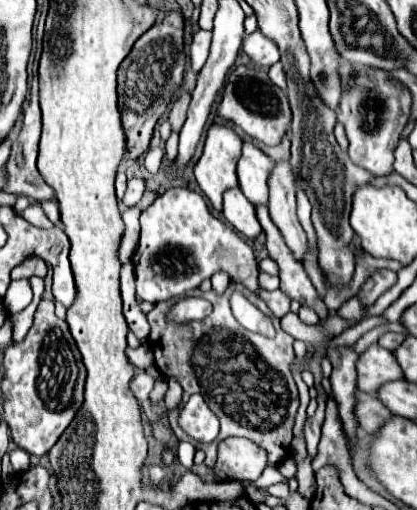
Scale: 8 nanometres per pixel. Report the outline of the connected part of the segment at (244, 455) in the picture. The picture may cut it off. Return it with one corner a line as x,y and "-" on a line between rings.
247,438
219,442
215,480
257,480
267,466
267,452

